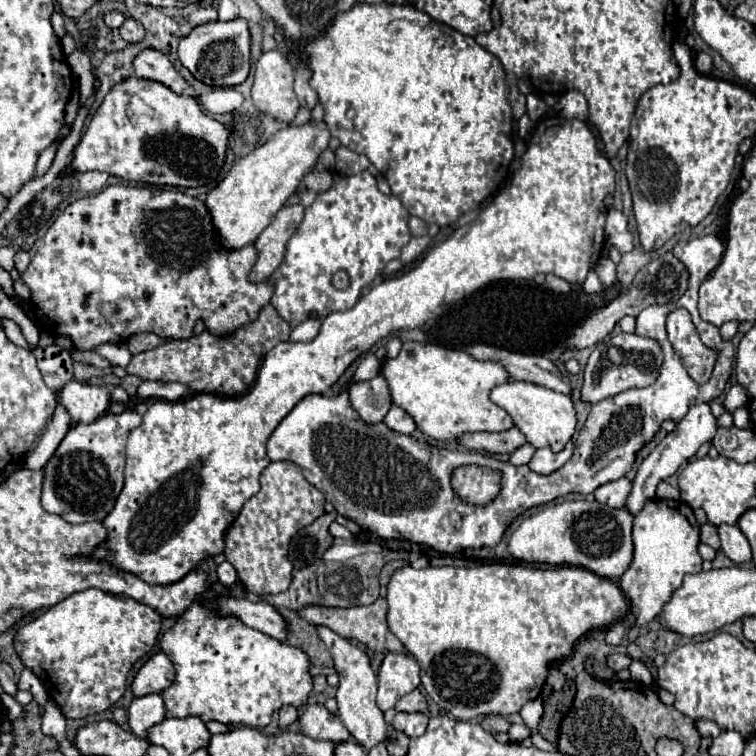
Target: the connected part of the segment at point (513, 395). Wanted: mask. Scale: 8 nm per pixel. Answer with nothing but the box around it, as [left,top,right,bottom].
[491,380,577,452]

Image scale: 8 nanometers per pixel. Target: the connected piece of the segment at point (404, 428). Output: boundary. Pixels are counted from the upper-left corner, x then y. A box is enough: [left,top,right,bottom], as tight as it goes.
[383,406,417,434]

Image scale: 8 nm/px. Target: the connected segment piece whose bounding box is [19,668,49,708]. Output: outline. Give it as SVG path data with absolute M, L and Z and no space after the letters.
M23 670L23 674L21 674L21 680L19 680L19 684L21 684L21 690L29 690L31 694L33 694L33 698L37 698L37 702L41 704L41 708L45 706L45 702L47 702L47 692L45 692L45 688L43 688L43 684L39 682L39 678L31 672L31 670Z

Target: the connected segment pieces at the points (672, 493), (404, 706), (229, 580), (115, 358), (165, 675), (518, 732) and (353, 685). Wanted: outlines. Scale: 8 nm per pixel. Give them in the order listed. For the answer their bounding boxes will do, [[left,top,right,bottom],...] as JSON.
[[656,481,680,500],[395,690,427,712],[217,560,237,590],[95,344,131,366],[131,652,175,696],[507,724,531,742],[319,628,387,750]]

